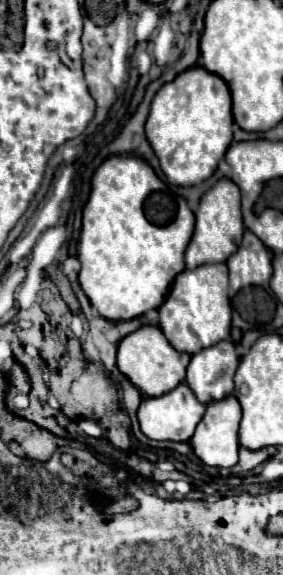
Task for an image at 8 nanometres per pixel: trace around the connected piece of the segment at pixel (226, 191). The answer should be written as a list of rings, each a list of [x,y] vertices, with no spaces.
[[[221,179],[215,187],[211,187],[203,197],[195,211],[197,223],[193,239],[185,251],[187,269],[195,269],[207,263],[225,263],[237,249],[243,239],[243,221],[241,221],[241,205],[239,205],[239,187],[233,181]]]

